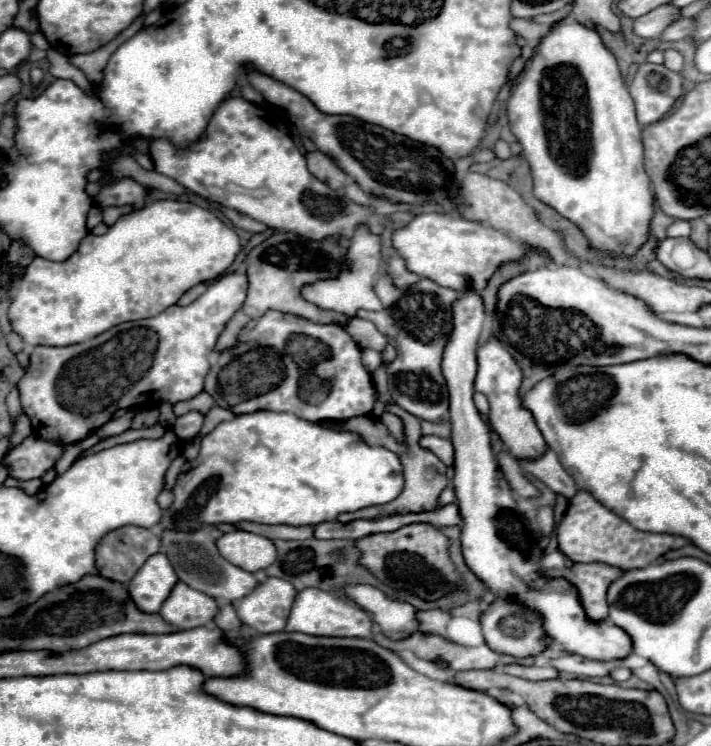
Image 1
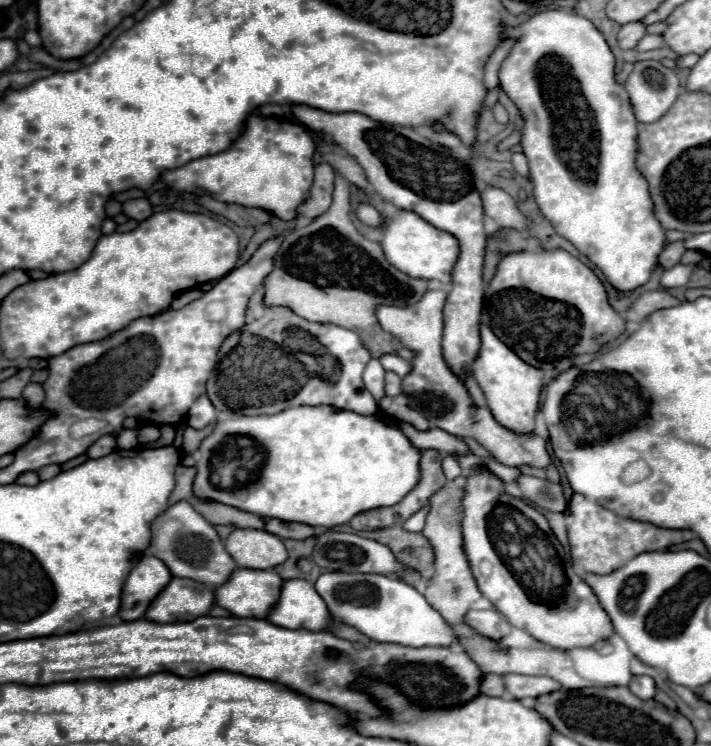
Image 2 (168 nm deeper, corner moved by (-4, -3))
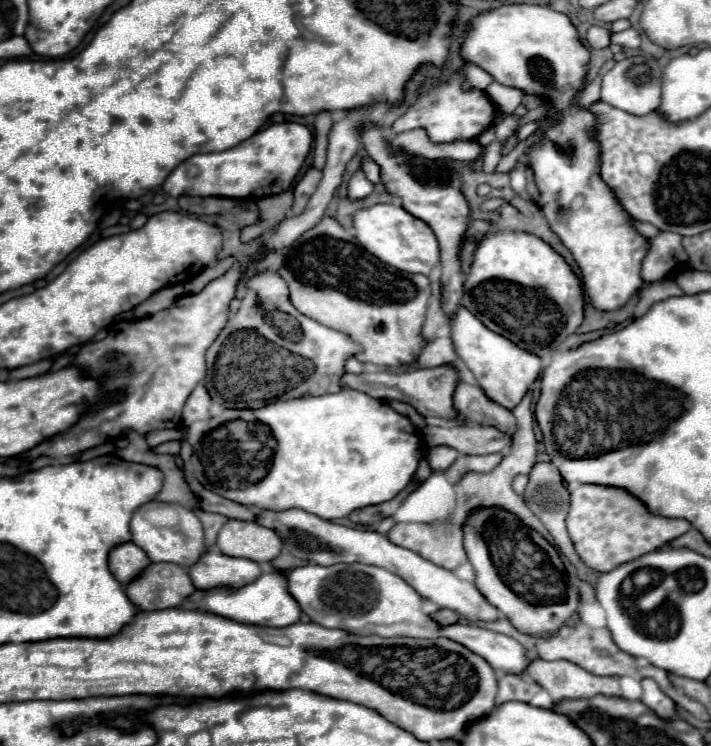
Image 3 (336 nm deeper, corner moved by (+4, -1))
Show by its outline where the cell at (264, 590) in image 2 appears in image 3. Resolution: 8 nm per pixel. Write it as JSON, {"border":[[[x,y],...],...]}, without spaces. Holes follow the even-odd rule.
{"border":[[[206,552],[198,564],[188,568],[190,578],[196,590],[212,590],[212,588],[242,588],[252,584],[262,568],[258,562],[246,558],[230,558],[220,552]]]}

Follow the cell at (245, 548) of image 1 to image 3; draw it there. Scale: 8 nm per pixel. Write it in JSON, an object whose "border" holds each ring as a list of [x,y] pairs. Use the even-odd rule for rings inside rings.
{"border":[[[228,520],[222,526],[216,544],[222,554],[248,558],[258,564],[272,562],[282,548],[282,542],[274,530],[268,530],[258,522],[240,520]]]}

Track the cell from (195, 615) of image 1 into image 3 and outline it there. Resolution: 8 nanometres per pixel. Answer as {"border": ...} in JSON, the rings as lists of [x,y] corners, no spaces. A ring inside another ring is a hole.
{"border":[[[160,562],[150,564],[140,578],[126,586],[126,596],[138,610],[166,610],[182,606],[192,594],[194,586],[186,568]]]}

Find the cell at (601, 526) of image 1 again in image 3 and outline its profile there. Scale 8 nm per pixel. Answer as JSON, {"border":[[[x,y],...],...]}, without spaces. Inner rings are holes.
{"border":[[[574,486],[570,492],[570,510],[566,516],[568,534],[580,560],[596,570],[608,572],[616,566],[638,558],[640,554],[662,548],[666,542],[690,530],[688,520],[660,518],[646,510],[646,506],[632,494],[620,488],[604,486]]]}

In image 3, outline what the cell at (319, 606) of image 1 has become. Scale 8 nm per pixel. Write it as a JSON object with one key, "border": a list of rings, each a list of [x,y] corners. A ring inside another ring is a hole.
{"border":[[[264,572],[256,582],[244,586],[244,588],[216,588],[208,592],[196,590],[190,600],[200,602],[202,610],[208,610],[212,614],[220,614],[244,624],[258,624],[258,626],[290,626],[300,622],[302,610],[300,604],[288,594],[288,578],[280,572]]]}

